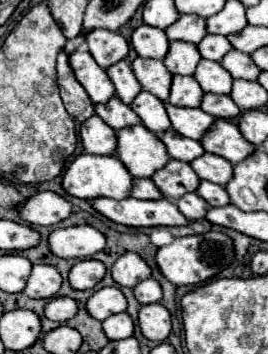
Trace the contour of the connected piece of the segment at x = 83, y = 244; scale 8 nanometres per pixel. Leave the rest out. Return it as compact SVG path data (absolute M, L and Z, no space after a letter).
M91 225L57 229L49 235L49 247L63 259L87 259L105 247L105 235Z

